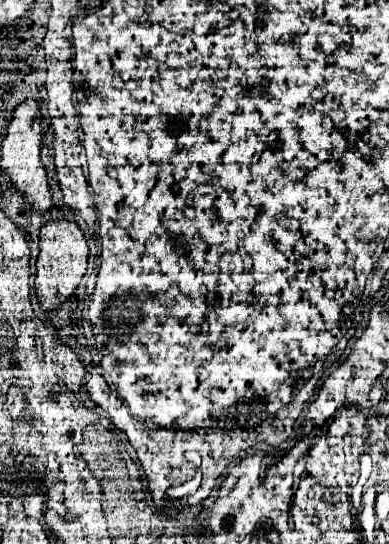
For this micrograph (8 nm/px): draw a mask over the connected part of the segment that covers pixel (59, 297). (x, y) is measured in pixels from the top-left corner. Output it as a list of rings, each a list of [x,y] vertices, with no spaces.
[[[51,219],[41,227],[41,251],[37,257],[37,277],[35,289],[41,301],[41,309],[49,311],[59,307],[67,297],[71,297],[87,269],[87,239],[75,221]]]

